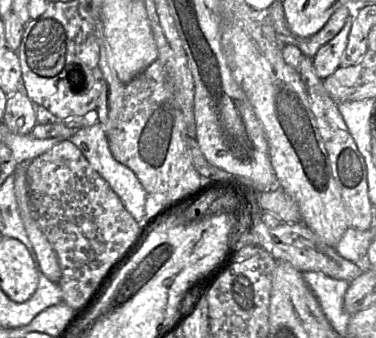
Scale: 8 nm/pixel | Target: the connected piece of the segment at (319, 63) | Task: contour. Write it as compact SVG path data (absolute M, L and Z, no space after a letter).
M348 16L340 32L324 44L312 58L316 74L319 78L323 80L328 78L340 66L353 19L352 16Z

